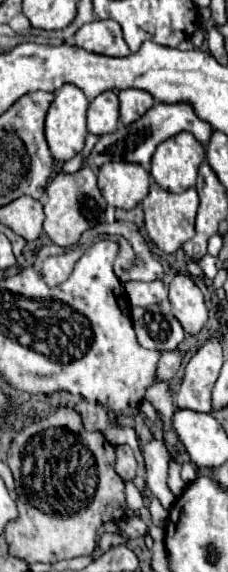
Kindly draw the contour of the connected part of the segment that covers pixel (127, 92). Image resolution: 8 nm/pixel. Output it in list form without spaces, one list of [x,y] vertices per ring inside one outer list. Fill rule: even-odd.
[[[124,89],[120,91],[118,97],[120,97],[120,121],[124,125],[130,125],[138,117],[142,117],[142,113],[146,113],[146,109],[150,109],[156,103],[154,97],[142,89]]]

